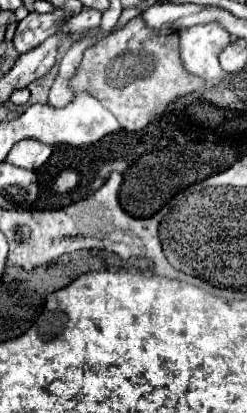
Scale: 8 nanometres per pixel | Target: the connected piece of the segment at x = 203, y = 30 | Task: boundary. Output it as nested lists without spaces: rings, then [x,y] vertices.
[[[193,25],[183,31],[179,31],[179,41],[181,41],[181,63],[187,73],[205,79],[207,83],[215,83],[221,77],[221,67],[219,67],[219,53],[231,43],[229,33],[219,27],[219,25]]]

